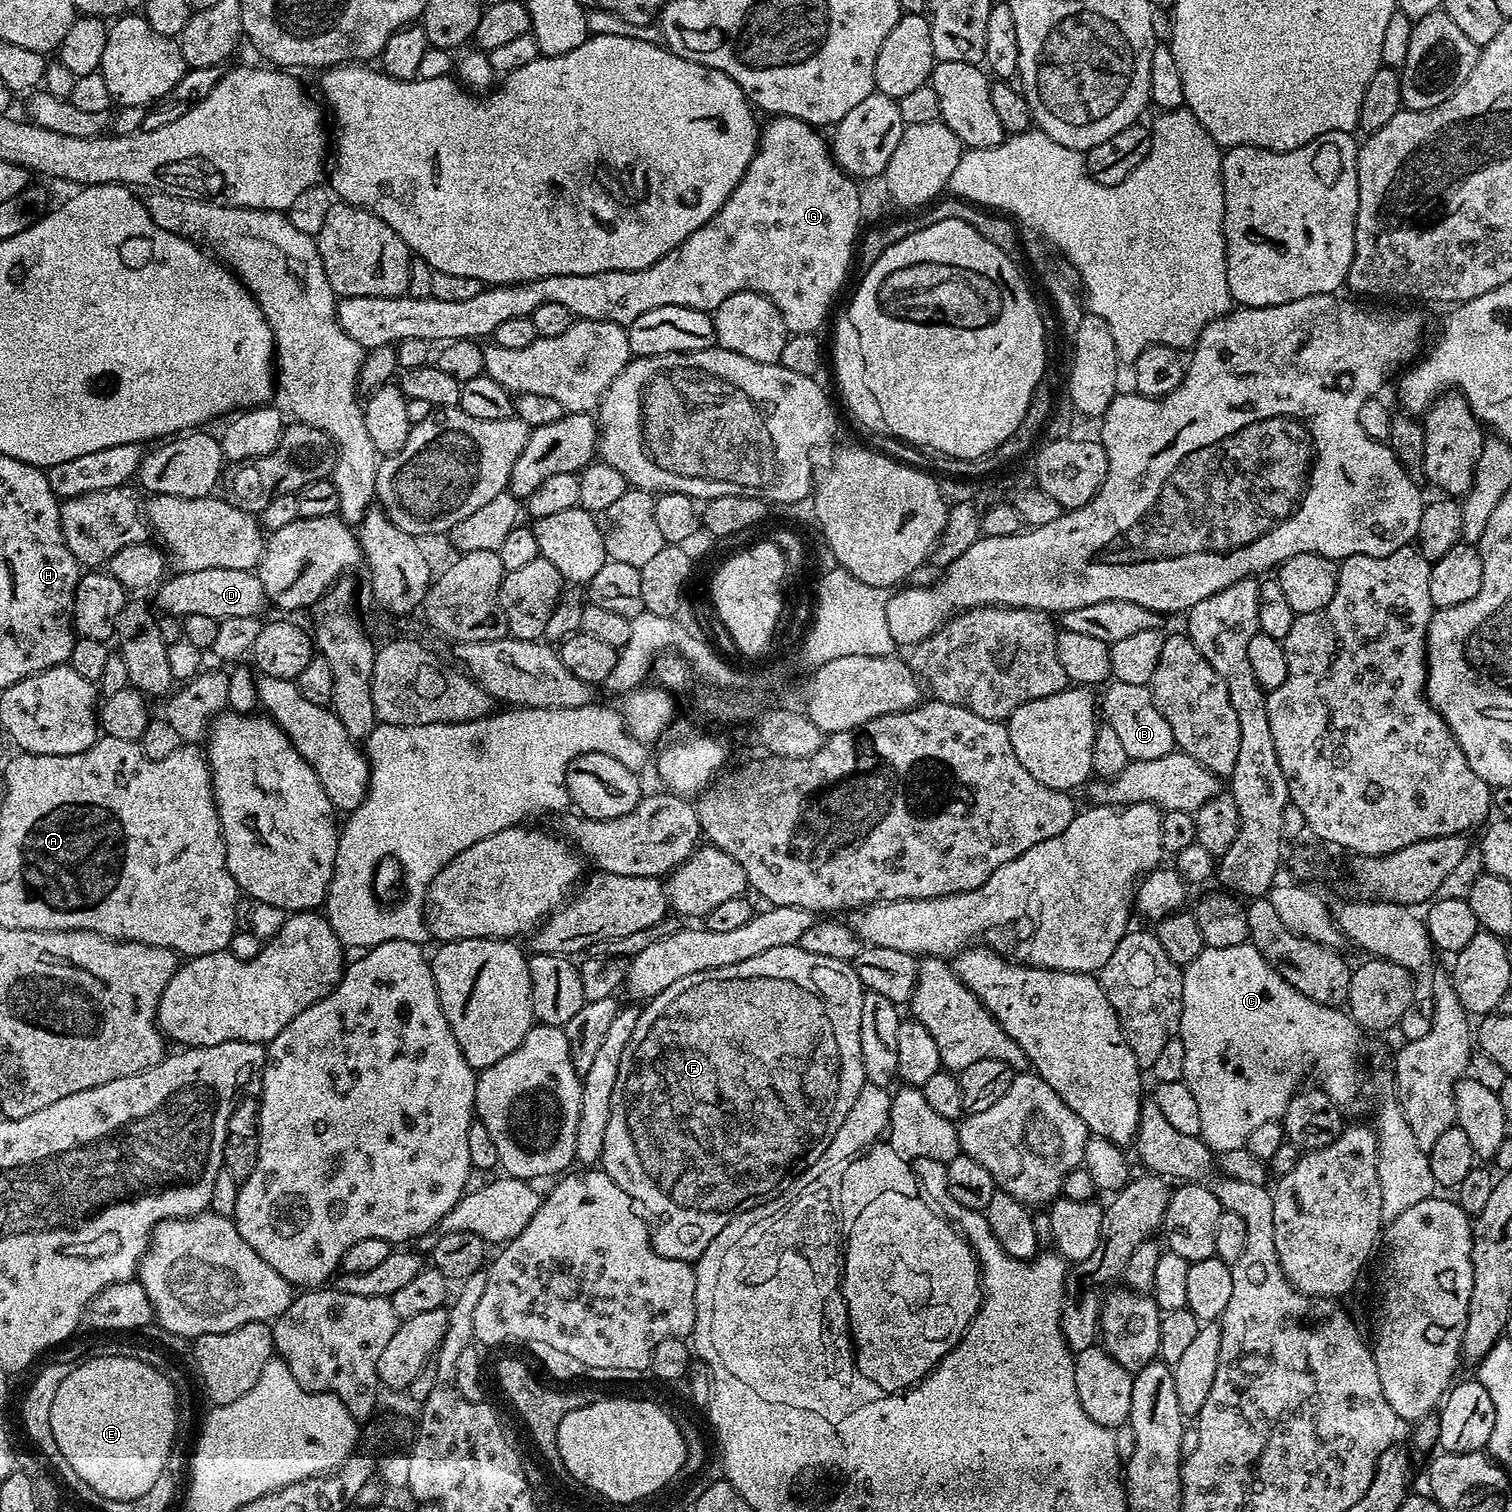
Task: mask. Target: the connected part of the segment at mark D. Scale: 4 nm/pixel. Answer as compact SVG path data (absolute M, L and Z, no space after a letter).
M194 570L193 572L176 572L169 575L159 585L155 593L155 603L160 603L159 611L181 618L190 614L206 614L210 618L222 621L226 618L263 617L264 607L270 601L262 582L252 570Z

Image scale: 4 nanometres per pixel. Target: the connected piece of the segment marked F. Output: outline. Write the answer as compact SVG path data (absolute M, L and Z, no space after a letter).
M791 944L774 946L774 950L766 950L766 954L758 954L758 958L746 958L746 962L734 966L686 974L686 978L678 978L678 982L666 986L662 994L652 997L640 1008L630 1046L626 1046L626 1054L622 1054L622 1066L618 1066L618 1082L614 1082L610 1122L606 1126L606 1142L602 1142L600 1164L602 1171L614 1178L649 1217L657 1216L661 1220L650 1232L655 1252L675 1260L697 1261L735 1215L771 1200L779 1201L780 1191L795 1176L803 1177L804 1171L826 1154L826 1146L834 1142L838 1126L842 1126L846 1114L850 1114L850 1106L854 1106L854 1098L858 1098L858 1090L862 1090L866 1082L860 1041L865 991L864 983L849 961L822 958L822 954L810 954L810 950L799 944Z

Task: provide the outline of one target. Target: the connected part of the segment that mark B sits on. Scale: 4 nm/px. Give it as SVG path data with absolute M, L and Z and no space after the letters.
M1113 679L1104 690L1104 700L1102 696L1098 704L1103 723L1108 724L1110 730L1116 731L1129 761L1153 760L1174 751L1174 730L1170 730L1170 722L1162 718L1162 710L1158 710L1149 685L1133 686L1130 682Z

